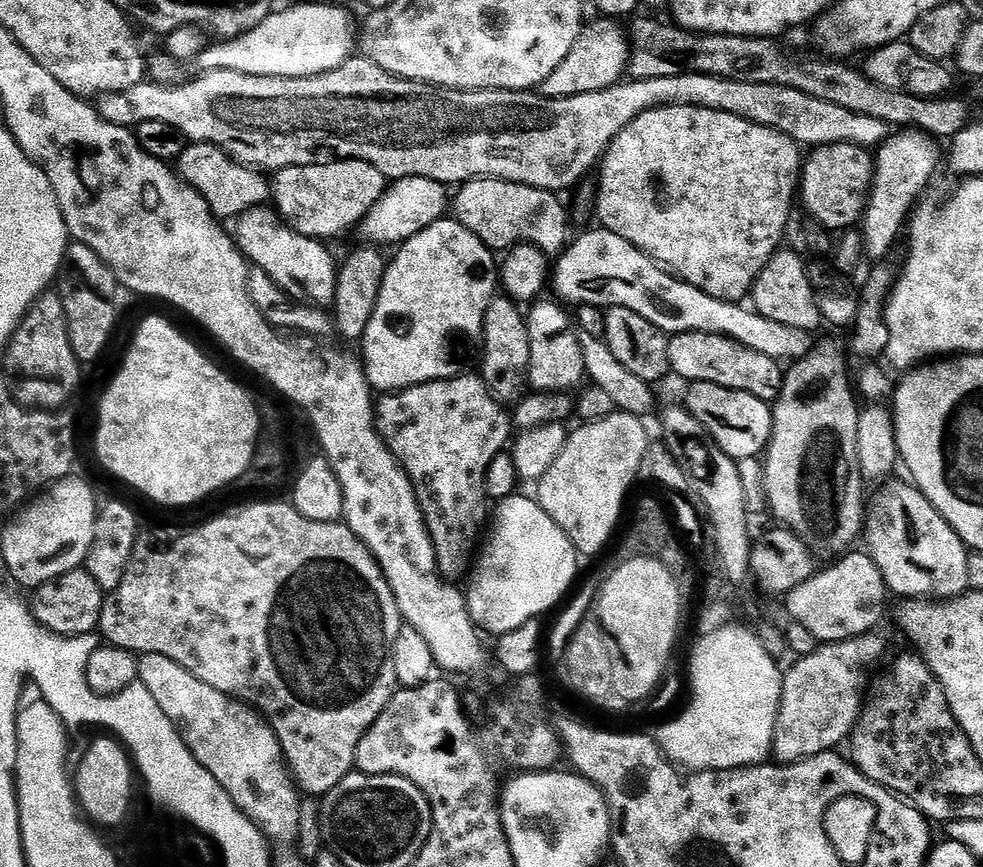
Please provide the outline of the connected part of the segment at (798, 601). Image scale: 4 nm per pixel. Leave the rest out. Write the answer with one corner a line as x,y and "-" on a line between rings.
849,551
829,563
825,572
817,571
786,597
793,621
806,626
818,642
836,644
839,640
865,636
867,632
879,629
884,603
890,600
890,593
882,578
882,570
878,570
867,551
856,551

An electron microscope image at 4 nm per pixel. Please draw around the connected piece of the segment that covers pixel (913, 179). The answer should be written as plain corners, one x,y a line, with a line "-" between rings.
915,130
901,134
891,135
883,144
879,145
874,152
874,171
872,173
872,190
868,193
868,205
864,207
862,223
858,232
862,237
862,252
865,252
872,260
884,260
892,252
896,239
901,239
902,229
909,223
913,209
918,203
918,198
923,197
928,191
928,183
936,172
936,167
942,164
942,156
932,145
933,141
927,135

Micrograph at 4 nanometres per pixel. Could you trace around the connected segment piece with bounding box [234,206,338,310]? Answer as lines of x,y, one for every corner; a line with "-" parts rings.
272,206
251,208
249,212
243,212
235,221
234,227
236,227
236,232
234,231
236,246
249,265
266,270
268,277
297,304
315,306
320,310
331,309
336,298
336,287
338,286
338,260
332,257
332,252
328,249
331,247
327,243
298,234
284,222
280,213

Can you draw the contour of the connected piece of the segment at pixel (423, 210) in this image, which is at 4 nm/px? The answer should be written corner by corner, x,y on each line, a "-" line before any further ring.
417,176
402,178
385,187
384,197
373,206
370,214
365,218
362,232
365,232
372,239
369,241
375,245
399,246
404,241
414,238
414,234
426,230
426,226
445,219
447,212
444,211
447,208
449,211
450,192
445,185
430,178
418,178

